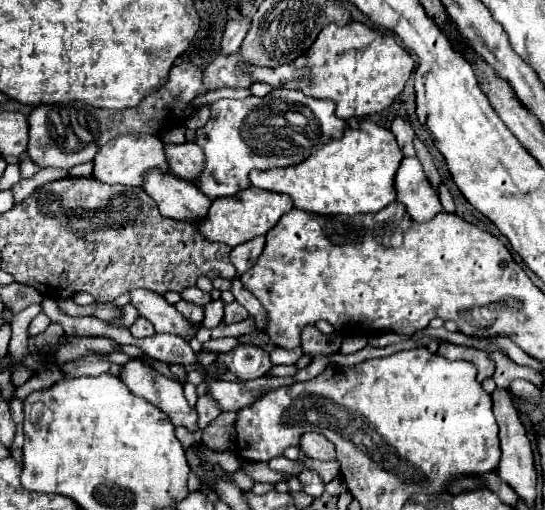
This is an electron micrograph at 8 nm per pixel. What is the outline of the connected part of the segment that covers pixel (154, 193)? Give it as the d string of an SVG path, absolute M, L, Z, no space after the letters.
M158 168L146 172L142 190L154 198L162 216L176 220L198 222L212 204L194 184L178 180L172 172L158 172Z

